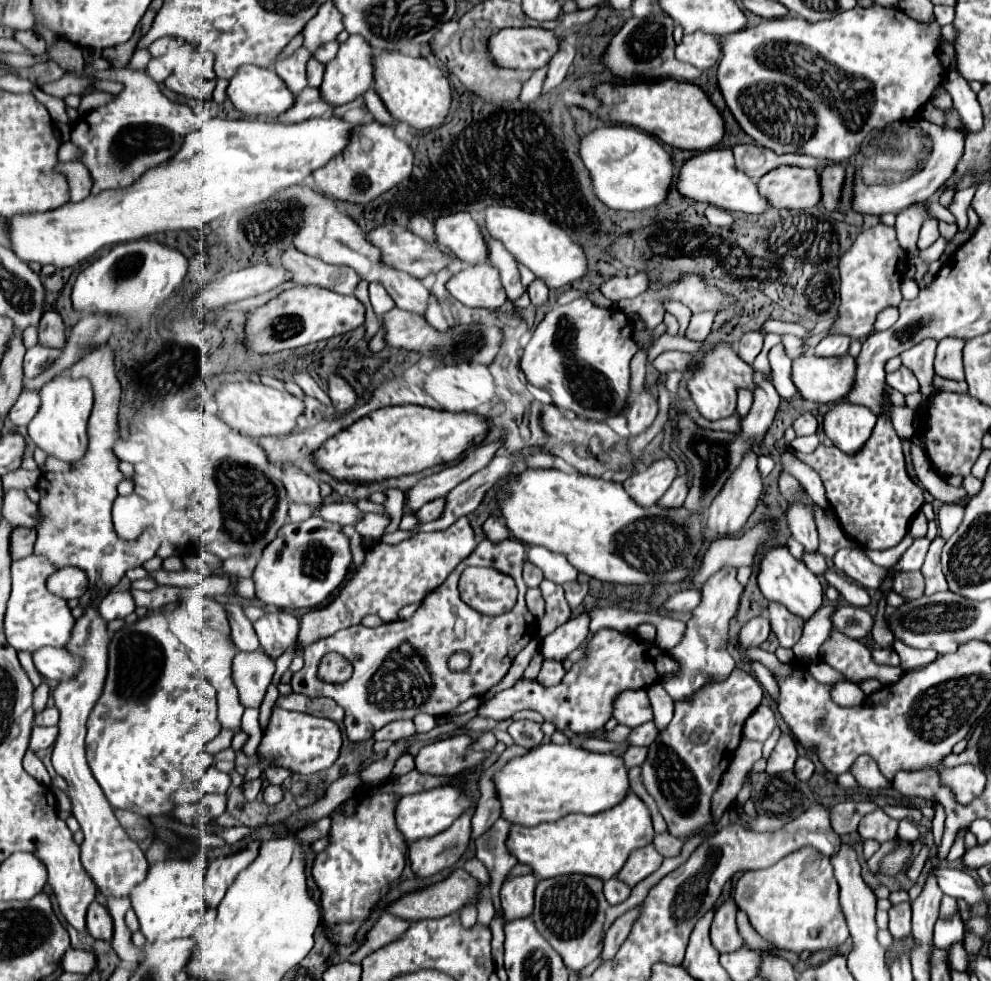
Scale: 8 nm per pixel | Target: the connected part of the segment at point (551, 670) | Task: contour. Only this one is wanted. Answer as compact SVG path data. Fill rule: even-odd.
M544 661L540 673L538 673L538 683L544 685L544 687L552 687L552 685L558 685L562 681L562 677L566 675L562 663L550 663L550 661Z

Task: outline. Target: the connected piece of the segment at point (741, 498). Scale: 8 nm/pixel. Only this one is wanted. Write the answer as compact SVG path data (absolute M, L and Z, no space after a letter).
M746 455L746 459L742 461L742 467L738 467L738 471L730 475L730 483L726 483L718 499L714 499L714 505L710 505L710 511L706 515L706 529L712 535L720 535L720 537L736 535L738 531L742 531L748 517L754 513L760 495L762 495L762 477L756 467L756 455Z

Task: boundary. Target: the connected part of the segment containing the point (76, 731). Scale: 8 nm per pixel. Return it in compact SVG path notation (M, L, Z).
M94 603L86 609L84 617L76 621L72 639L66 645L72 651L78 651L80 655L86 655L86 671L74 683L58 683L54 689L54 701L56 709L60 711L60 735L56 739L54 751L52 751L52 765L60 777L66 779L68 783L68 797L72 803L72 815L78 819L82 833L84 833L84 843L82 843L82 865L86 873L92 877L96 883L98 891L110 897L130 897L132 889L146 879L148 873L148 861L144 857L144 851L134 843L124 827L118 823L114 817L114 811L104 797L98 781L94 779L92 771L88 769L86 763L86 751L84 751L84 737L86 737L86 719L98 701L102 687L104 687L104 677L106 677L106 661L108 661L108 633L106 633L106 621L94 611Z

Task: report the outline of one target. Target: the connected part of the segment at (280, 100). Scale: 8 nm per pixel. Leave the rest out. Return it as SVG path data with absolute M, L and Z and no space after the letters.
M240 67L226 89L232 105L252 117L278 117L294 103L288 87L272 69Z

